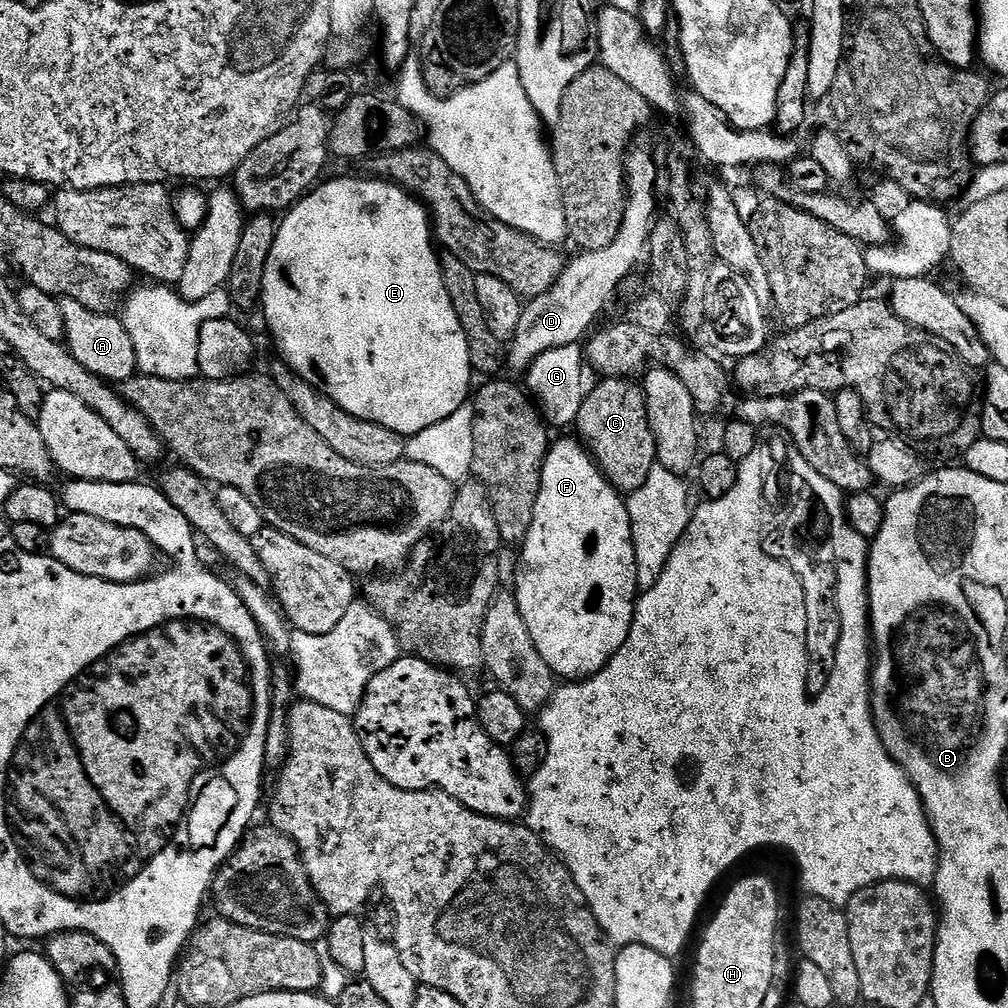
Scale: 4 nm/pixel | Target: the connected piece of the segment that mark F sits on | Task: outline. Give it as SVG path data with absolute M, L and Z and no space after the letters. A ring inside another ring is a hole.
M579 439L560 440L549 447L541 465L541 482L532 521L522 545L520 573L514 595L518 610L553 676L568 682L598 674L626 642L636 613L636 559L632 523L625 497L600 473Z

